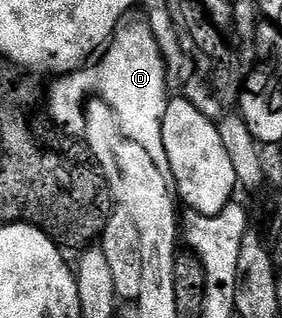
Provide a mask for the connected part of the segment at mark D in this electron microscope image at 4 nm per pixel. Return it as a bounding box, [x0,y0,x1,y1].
[46,18,170,169]

